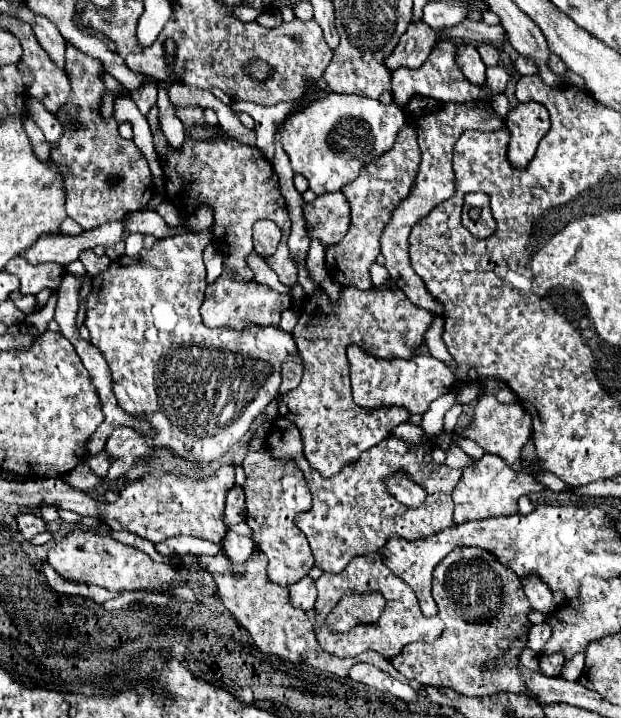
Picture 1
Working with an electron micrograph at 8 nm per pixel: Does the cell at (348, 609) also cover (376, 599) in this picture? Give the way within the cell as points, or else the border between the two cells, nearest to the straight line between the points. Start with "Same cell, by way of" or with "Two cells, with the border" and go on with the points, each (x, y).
Same cell, by way of (362, 606)

